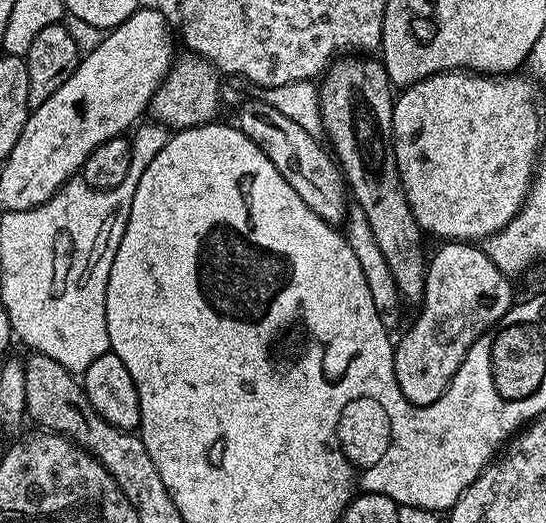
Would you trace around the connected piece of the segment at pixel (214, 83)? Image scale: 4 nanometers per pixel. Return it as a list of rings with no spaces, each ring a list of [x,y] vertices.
[[[184,53],[184,58],[176,57],[171,63],[167,78],[152,96],[149,114],[154,121],[170,128],[172,131],[188,130],[190,126],[201,126],[212,121],[219,110],[220,75],[211,63],[200,58],[198,54]]]

